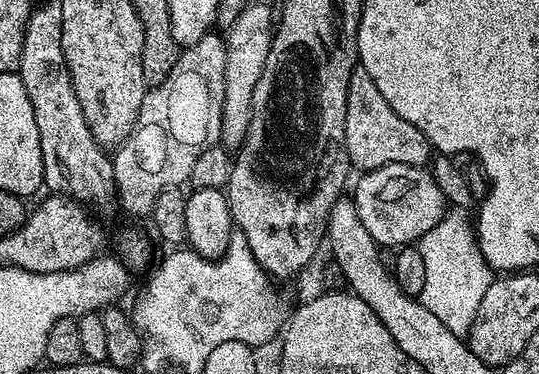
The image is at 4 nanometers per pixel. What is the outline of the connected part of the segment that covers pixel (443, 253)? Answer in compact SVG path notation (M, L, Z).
M452 206L445 213L444 219L426 236L422 236L418 248L422 252L422 260L426 260L426 288L418 295L424 303L450 332L464 336L474 324L478 304L482 304L482 296L486 296L486 288L490 288L494 271L482 256L480 244L476 241L476 228L473 215L462 206Z

